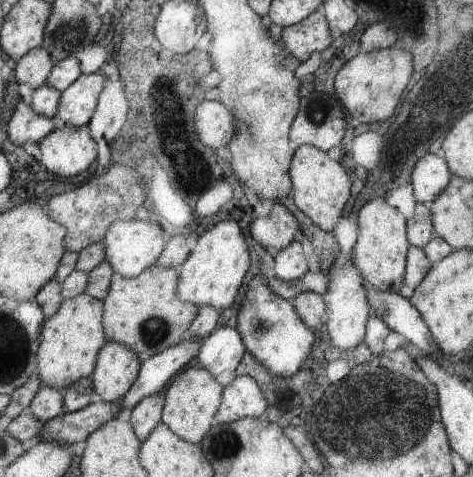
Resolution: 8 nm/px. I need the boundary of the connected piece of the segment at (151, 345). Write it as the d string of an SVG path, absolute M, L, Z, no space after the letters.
M171 237L169 245L161 253L161 259L157 259L157 267L151 267L135 279L113 273L109 295L103 301L105 337L109 337L109 343L121 343L129 347L129 351L137 353L137 357L141 357L141 363L145 363L155 355L187 341L189 327L193 327L199 307L183 303L177 295L177 283L181 283L177 271L191 257L191 251L193 247L185 237Z

